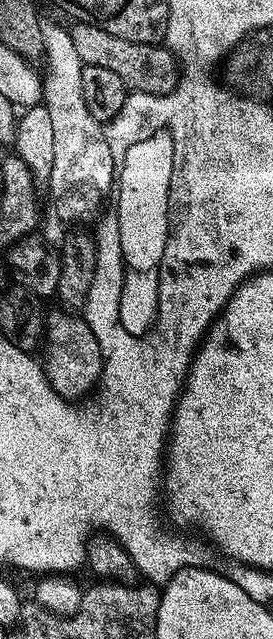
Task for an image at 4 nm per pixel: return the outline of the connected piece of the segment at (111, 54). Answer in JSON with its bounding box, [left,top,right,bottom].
[68,21,179,96]

